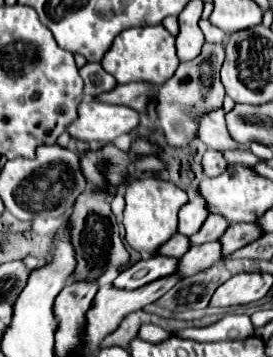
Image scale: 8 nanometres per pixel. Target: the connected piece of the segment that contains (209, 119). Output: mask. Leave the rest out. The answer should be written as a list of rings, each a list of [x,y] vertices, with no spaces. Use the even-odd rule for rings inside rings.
[[[223,109],[201,113],[197,117],[197,139],[201,139],[209,149],[235,149],[239,143],[231,143],[227,127],[223,123]]]

